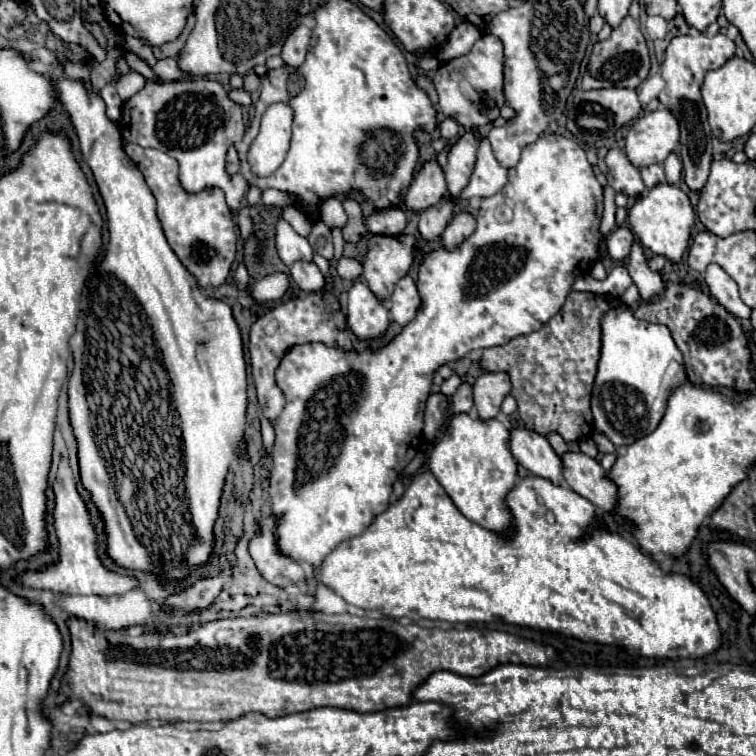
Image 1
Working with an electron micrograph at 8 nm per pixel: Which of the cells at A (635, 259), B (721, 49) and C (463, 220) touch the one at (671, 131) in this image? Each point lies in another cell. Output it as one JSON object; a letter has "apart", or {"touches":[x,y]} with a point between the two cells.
{"A":"apart","B":{"touches":[676,121]},"C":"apart"}

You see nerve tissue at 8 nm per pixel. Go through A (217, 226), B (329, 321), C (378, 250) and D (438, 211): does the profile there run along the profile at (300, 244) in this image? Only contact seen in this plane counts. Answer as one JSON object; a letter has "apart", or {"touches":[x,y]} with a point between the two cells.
{"A":"apart","B":"apart","C":"apart","D":"apart"}

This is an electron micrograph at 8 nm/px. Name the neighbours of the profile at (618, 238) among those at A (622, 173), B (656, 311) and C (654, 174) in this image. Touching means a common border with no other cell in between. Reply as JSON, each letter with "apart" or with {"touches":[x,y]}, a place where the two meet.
{"A":"apart","B":"apart","C":"apart"}

